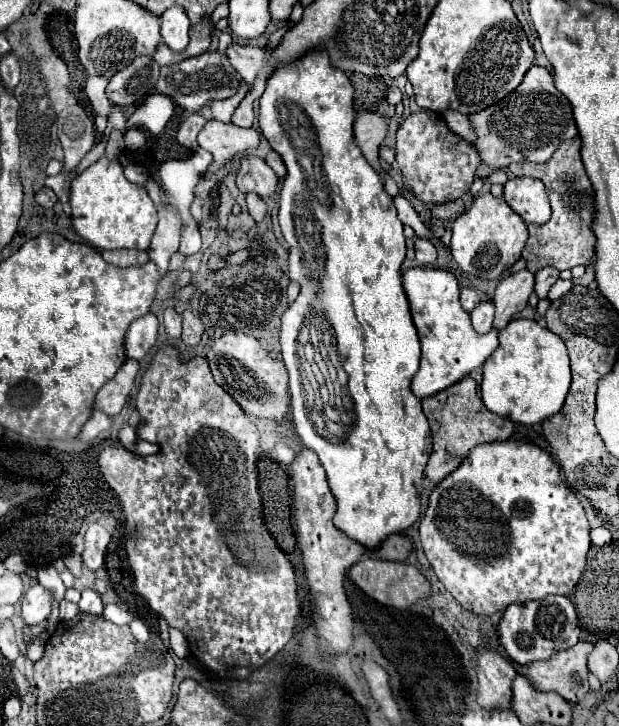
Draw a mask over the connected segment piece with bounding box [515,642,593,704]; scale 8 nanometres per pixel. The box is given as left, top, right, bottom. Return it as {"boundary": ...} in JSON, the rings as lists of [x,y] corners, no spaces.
{"boundary":[[[579,642],[573,648],[567,648],[563,652],[553,654],[549,660],[545,662],[529,662],[525,666],[515,666],[519,676],[525,676],[529,680],[529,684],[537,690],[537,692],[557,692],[561,694],[567,702],[575,704],[577,700],[581,700],[587,690],[587,654],[593,650],[591,642]]]}

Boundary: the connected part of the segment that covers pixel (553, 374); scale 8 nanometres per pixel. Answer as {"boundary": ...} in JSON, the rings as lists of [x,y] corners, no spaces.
{"boundary":[[[521,318],[521,320],[511,320],[499,332],[499,346],[483,366],[481,398],[491,412],[495,412],[503,418],[509,418],[511,422],[517,422],[517,424],[535,426],[561,410],[565,396],[569,392],[569,384],[571,384],[571,368],[569,368],[567,348],[563,344],[563,340],[557,334],[553,334],[551,330],[541,328],[535,320]]]}

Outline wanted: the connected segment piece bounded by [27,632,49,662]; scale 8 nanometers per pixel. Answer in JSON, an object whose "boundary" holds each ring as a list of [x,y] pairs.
{"boundary":[[[43,632],[39,638],[35,638],[31,644],[27,644],[27,658],[31,662],[37,662],[43,656],[43,646],[45,646],[47,640],[49,640],[49,634]]]}

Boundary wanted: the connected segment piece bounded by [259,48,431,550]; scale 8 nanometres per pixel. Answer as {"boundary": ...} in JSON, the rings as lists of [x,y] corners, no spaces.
{"boundary":[[[325,48],[309,50],[299,60],[289,64],[281,64],[269,78],[263,96],[259,98],[259,130],[267,138],[271,150],[281,154],[283,164],[287,168],[287,176],[283,180],[279,192],[279,224],[281,232],[289,244],[289,278],[301,284],[301,294],[289,306],[289,310],[281,318],[281,354],[283,362],[289,372],[289,390],[291,390],[291,404],[293,404],[293,422],[297,434],[301,436],[303,444],[313,450],[321,466],[327,472],[329,488],[337,502],[337,512],[333,516],[333,524],[341,530],[347,538],[353,538],[357,544],[365,546],[367,550],[377,550],[391,534],[403,534],[409,526],[413,526],[421,516],[421,490],[423,490],[423,470],[431,456],[431,430],[427,424],[425,414],[421,412],[421,400],[411,394],[411,378],[419,370],[419,336],[411,322],[409,302],[401,286],[401,262],[405,258],[405,236],[403,224],[397,218],[397,210],[393,206],[393,198],[383,188],[383,178],[379,172],[365,160],[361,148],[355,144],[353,138],[353,94],[355,88],[343,70],[337,70]]]}

